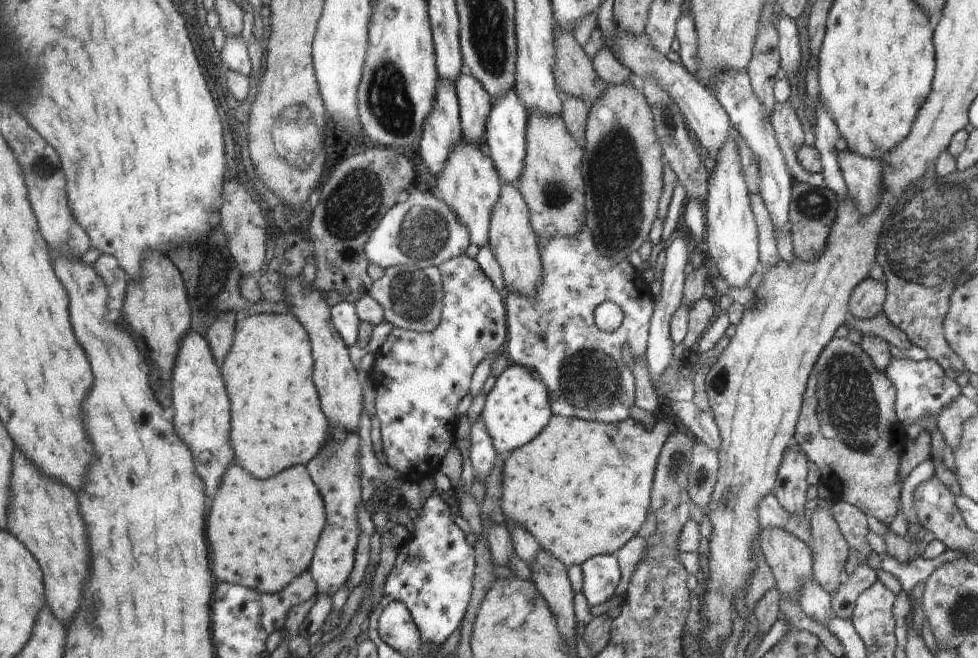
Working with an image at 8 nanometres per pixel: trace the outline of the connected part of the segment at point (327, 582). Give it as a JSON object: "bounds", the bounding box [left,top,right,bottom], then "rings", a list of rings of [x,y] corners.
{"bounds":[308,433,360,596],"rings":[[[350,433],[341,443],[326,445],[321,453],[314,457],[314,462],[308,462],[309,473],[320,488],[325,508],[325,518],[328,524],[318,539],[313,552],[312,564],[308,570],[313,581],[317,583],[319,594],[333,596],[344,585],[352,568],[354,568],[354,548],[358,544],[358,502],[360,502],[360,480],[358,480],[358,464],[356,454],[360,452],[359,435]]]}

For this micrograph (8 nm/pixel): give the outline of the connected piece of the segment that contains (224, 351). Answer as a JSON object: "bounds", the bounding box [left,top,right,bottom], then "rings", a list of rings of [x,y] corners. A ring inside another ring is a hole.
{"bounds":[206,311,239,364],"rings":[[[222,311],[220,318],[208,329],[206,336],[213,347],[218,363],[223,364],[233,350],[239,319],[234,311]]]}

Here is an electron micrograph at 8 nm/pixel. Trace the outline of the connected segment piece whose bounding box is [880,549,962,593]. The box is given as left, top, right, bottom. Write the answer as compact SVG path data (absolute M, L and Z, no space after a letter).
M944 549L944 552L935 559L927 559L919 554L909 561L901 562L900 559L894 558L888 552L885 552L882 555L880 567L882 570L890 572L892 576L895 576L900 581L902 591L911 593L918 582L922 582L922 580L926 582L935 568L938 568L941 564L956 560L960 556L962 556L960 551Z

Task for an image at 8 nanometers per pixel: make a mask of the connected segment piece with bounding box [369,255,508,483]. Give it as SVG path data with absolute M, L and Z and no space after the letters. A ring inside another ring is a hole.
M460 255L445 261L438 268L443 280L443 307L439 325L429 333L394 327L386 341L374 351L375 360L369 371L376 389L375 414L380 422L385 462L400 474L400 478L410 483L419 483L440 471L442 458L454 442L458 403L468 394L470 378L476 366L486 354L498 352L500 344L506 340L508 318L502 296L484 276L476 259Z

